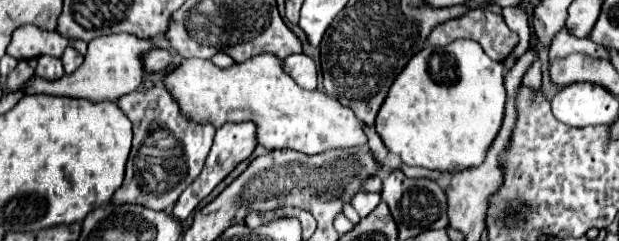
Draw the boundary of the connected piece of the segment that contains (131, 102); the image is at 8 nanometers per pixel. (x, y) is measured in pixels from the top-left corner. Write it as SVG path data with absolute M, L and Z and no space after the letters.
M166 87L136 89L130 95L118 97L116 103L134 125L134 143L126 163L126 179L114 193L112 203L138 203L154 211L164 211L200 175L216 129L210 123L196 123L182 115Z

